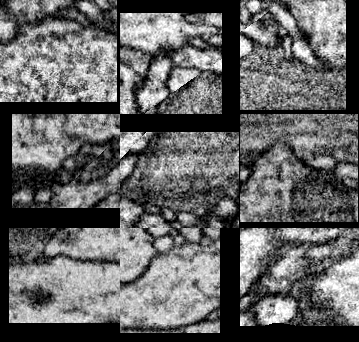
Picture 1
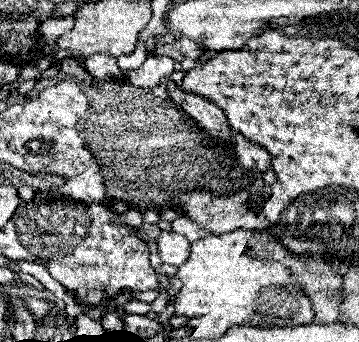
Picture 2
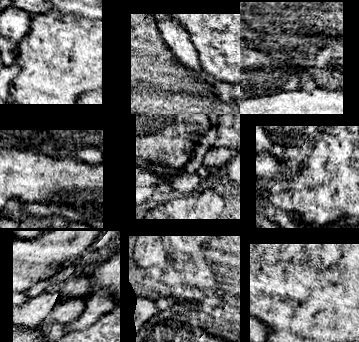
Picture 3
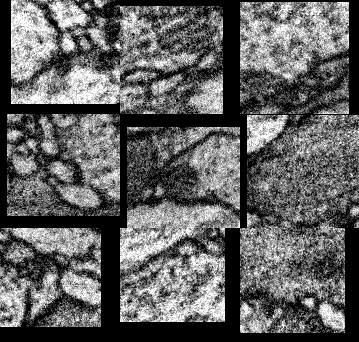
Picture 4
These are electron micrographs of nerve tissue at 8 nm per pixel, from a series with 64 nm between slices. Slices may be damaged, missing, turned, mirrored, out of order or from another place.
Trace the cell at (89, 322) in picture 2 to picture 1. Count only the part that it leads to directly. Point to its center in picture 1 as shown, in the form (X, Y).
(275, 310)

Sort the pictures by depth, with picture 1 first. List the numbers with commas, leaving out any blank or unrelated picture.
1, 4, 3, 2

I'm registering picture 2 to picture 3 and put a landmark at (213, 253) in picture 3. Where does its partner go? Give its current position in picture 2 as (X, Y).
(80, 133)

